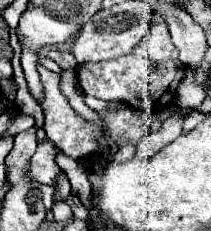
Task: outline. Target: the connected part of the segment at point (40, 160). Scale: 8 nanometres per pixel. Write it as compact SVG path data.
M44 138L44 142L38 144L36 154L30 158L28 172L26 172L28 180L38 182L38 184L54 184L60 172L54 158L56 158L56 146L48 138Z

